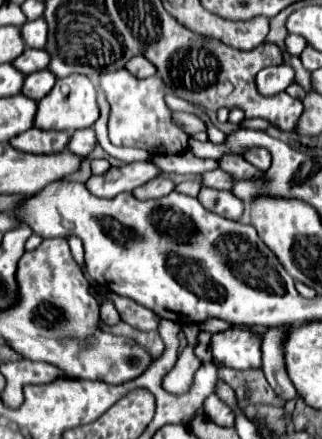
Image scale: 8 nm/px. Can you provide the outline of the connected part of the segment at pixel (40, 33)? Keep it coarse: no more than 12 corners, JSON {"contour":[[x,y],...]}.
{"contour":[[44,17],[22,25],[26,47],[44,49],[46,21]]}

